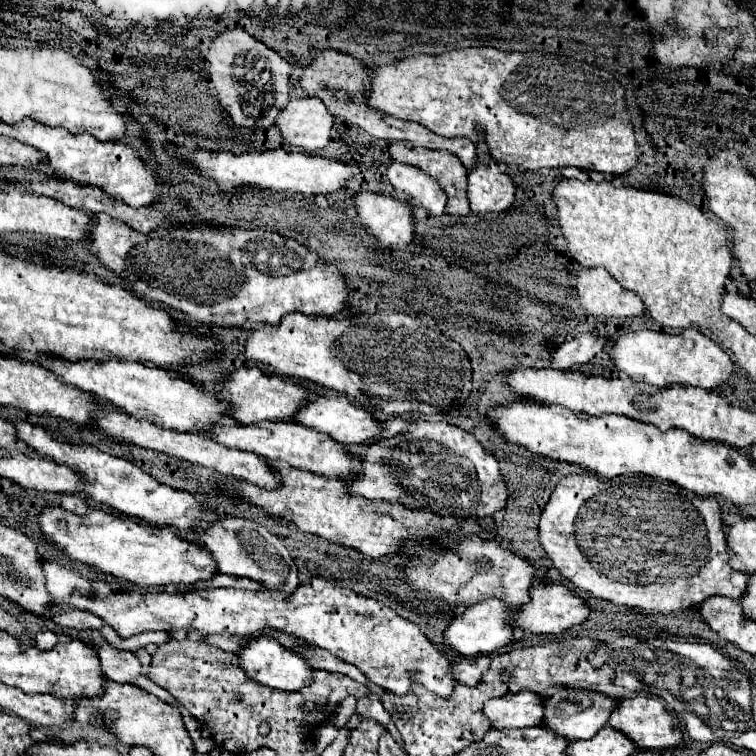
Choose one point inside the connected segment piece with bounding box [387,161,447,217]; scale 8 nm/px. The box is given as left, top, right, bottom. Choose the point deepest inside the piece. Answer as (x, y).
(414, 185)

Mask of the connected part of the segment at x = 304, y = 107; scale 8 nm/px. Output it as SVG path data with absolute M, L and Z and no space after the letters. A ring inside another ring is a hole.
M319 97L291 99L277 117L283 139L309 155L317 155L329 143L333 123L335 117Z

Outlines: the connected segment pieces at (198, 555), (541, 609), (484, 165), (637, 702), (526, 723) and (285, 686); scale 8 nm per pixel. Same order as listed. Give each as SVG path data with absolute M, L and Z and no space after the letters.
M61 507L45 509L39 515L39 525L51 545L65 551L73 561L99 567L101 571L131 581L139 587L193 587L195 583L207 581L219 573L207 547L189 543L169 527L151 527L131 519L117 519L95 509L89 509L89 513L81 517Z
M549 583L549 585L541 585L541 587L531 589L531 601L525 603L523 607L519 607L519 611L515 613L513 627L521 629L523 633L535 633L535 635L563 633L565 629L587 621L589 613L591 611L589 611L585 599L581 599L577 591L571 591L569 587L559 585L559 583Z
M483 141L477 143L477 165L469 171L467 199L473 213L501 213L515 201L515 185L505 175Z
M637 695L633 699L623 699L619 703L619 709L611 713L609 725L627 733L627 737L633 739L639 749L653 749L653 751L665 751L677 747L683 741L683 731L685 731L681 719L669 713L659 699L643 695Z
M523 689L517 695L489 699L483 711L495 729L533 727L543 723L543 699L531 689Z
M259 637L259 639L251 641L247 647L243 647L237 653L237 657L239 657L239 663L241 663L241 667L249 679L259 681L259 683L273 687L273 689L299 691L299 689L311 685L311 681L313 681L313 669L305 663L305 659L299 657L297 653L293 653L291 649L279 645L271 637Z

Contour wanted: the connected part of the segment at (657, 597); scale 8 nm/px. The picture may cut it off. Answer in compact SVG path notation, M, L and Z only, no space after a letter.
M573 473L559 481L551 501L553 525L539 525L541 545L561 575L591 597L671 613L695 609L711 595L739 599L747 589L749 577L729 567L725 525L715 497L701 499L645 475L603 479L595 473Z

